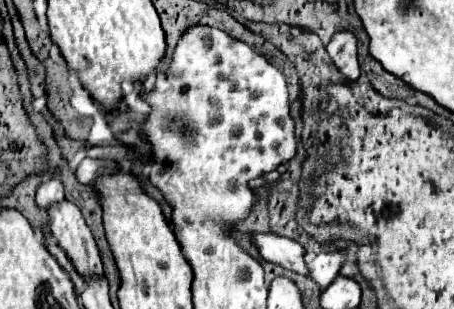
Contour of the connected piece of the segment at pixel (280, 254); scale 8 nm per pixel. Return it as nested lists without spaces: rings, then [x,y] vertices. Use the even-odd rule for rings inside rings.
[[[252,234],[254,242],[258,244],[260,256],[268,262],[274,262],[282,268],[294,270],[302,276],[308,276],[310,270],[304,262],[304,246],[298,244],[296,240],[284,238],[284,236],[274,236],[274,234]]]

